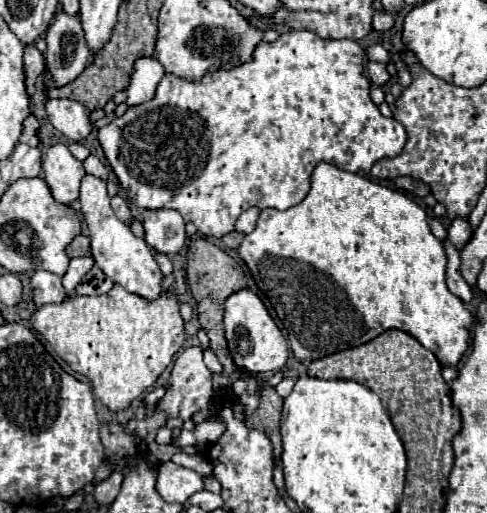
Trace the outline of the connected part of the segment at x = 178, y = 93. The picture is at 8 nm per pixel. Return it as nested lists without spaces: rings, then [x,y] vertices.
[[[292,30],[292,32],[282,34],[274,44],[260,42],[258,48],[254,50],[250,62],[236,66],[232,70],[218,70],[218,72],[206,74],[200,82],[188,82],[174,74],[166,74],[156,90],[154,100],[128,108],[124,116],[114,118],[108,126],[98,130],[98,140],[100,140],[100,146],[104,150],[108,164],[112,166],[114,174],[118,176],[120,186],[124,188],[124,192],[132,204],[136,204],[140,208],[178,210],[182,214],[182,218],[186,222],[196,224],[198,232],[204,234],[206,238],[222,238],[224,234],[234,230],[238,216],[252,206],[286,210],[290,206],[300,204],[306,198],[306,194],[310,192],[310,176],[318,162],[328,162],[340,170],[366,176],[376,160],[386,158],[386,156],[396,156],[402,152],[402,148],[406,144],[406,130],[398,120],[382,116],[378,106],[370,100],[370,80],[364,74],[362,58],[364,58],[364,50],[354,40],[324,40],[318,34],[312,34],[310,30]]]

